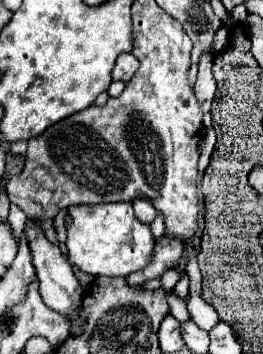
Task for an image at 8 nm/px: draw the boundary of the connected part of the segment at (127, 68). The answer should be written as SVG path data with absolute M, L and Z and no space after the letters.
M123 52L113 68L113 80L131 80L131 76L135 74L135 70L139 68L139 60L131 54L131 52Z

